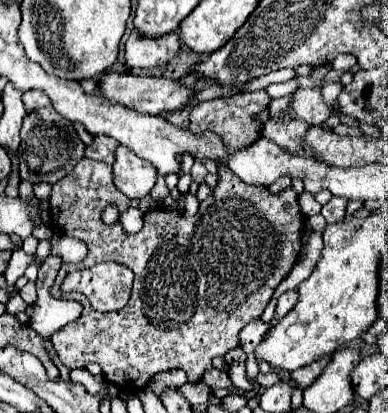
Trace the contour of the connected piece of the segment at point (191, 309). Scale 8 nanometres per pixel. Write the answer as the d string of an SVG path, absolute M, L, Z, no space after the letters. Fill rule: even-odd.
M86 157L78 161L70 177L64 177L58 181L58 185L54 185L54 193L50 197L50 217L54 229L82 239L88 247L88 255L82 263L62 263L52 287L52 295L56 299L76 299L84 305L80 319L54 333L54 347L60 360L70 369L84 368L86 363L98 363L106 379L120 391L128 393L144 389L156 373L170 369L186 371L190 383L200 381L204 371L212 369L212 357L226 355L230 349L240 345L240 329L248 321L262 315L264 307L272 299L272 293L296 263L302 247L300 229L304 227L304 219L294 189L288 187L274 195L262 185L244 183L226 165L218 163L218 185L212 189L210 197L200 201L196 215L186 217L178 211L156 207L144 215L144 227L134 235L126 233L120 223L110 227L102 223L100 215L108 203L116 203L120 211L130 207L130 201L126 201L126 197L114 189L112 167ZM104 261L122 263L136 275L130 301L126 307L112 313L94 311L82 293L64 293L60 289L60 281L70 271L87 269Z

